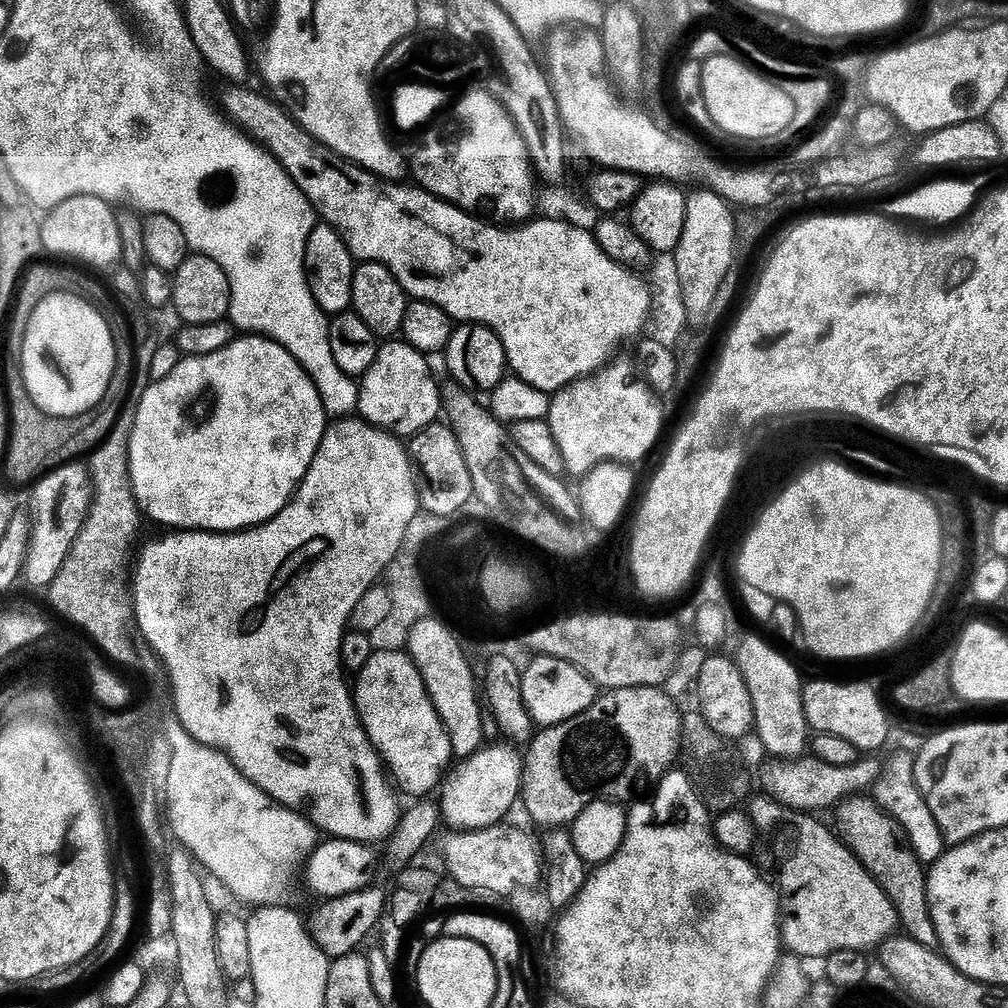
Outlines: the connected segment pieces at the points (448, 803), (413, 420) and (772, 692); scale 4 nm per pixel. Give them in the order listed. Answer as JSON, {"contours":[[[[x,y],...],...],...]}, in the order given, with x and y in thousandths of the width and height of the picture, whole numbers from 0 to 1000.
{"contours":[[[[507,737],[487,738],[474,743],[469,750],[457,753],[439,775],[435,797],[439,816],[445,817],[445,822],[467,823],[499,817],[505,813],[508,801],[511,798],[513,801],[517,793],[520,781],[520,750],[512,747],[507,742]]],[[[400,336],[378,340],[375,355],[371,355],[371,363],[367,363],[367,367],[356,378],[356,416],[394,435],[411,434],[434,420],[438,413],[437,385],[429,374],[425,357],[422,350],[411,347],[411,343],[402,341]]],[[[742,631],[735,635],[728,654],[736,666],[748,697],[749,727],[752,728],[757,740],[769,753],[778,756],[788,756],[798,746],[801,747],[804,734],[802,713],[798,704],[798,673],[795,673],[791,663],[763,637]]]]}

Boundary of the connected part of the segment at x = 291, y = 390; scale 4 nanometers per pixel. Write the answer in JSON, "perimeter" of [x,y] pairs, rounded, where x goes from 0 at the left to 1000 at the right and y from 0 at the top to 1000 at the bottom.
{"perimeter":[[[242,331],[239,337],[231,336],[214,350],[203,353],[188,353],[180,356],[171,371],[156,381],[148,380],[141,391],[139,402],[133,415],[129,446],[127,447],[127,472],[131,475],[131,489],[140,509],[155,520],[164,520],[167,526],[193,526],[195,528],[240,528],[243,524],[253,524],[268,514],[275,512],[294,489],[298,479],[304,474],[319,435],[325,430],[327,414],[319,403],[319,395],[312,379],[304,371],[299,361],[289,353],[279,341],[253,331]]]}

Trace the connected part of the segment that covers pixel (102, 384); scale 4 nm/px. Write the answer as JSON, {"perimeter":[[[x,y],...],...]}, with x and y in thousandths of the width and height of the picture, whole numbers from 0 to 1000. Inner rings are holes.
{"perimeter":[[[64,288],[46,295],[28,317],[20,348],[20,370],[24,373],[30,395],[46,411],[69,415],[85,411],[85,407],[97,403],[97,399],[101,399],[101,391],[105,391],[109,383],[114,362],[115,344],[105,315],[90,298],[84,298],[74,289]]]}

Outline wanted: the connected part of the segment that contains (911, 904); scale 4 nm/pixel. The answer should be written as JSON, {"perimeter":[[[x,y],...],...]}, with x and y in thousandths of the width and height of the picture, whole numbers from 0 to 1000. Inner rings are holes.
{"perimeter":[[[845,792],[832,803],[837,817],[841,820],[839,836],[848,845],[857,862],[869,870],[873,881],[889,900],[889,908],[896,924],[907,935],[930,941],[933,928],[929,926],[929,916],[925,910],[925,900],[921,894],[921,870],[918,858],[913,856],[901,830],[892,824],[884,810],[872,798],[861,792]]]}

